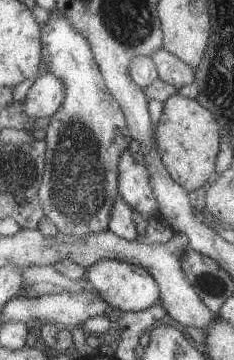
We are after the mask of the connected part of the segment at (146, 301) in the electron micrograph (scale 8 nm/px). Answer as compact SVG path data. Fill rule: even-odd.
M115 259L98 260L86 269L85 280L93 290L99 293L98 296L103 302L116 310L137 312L160 303L159 289L154 278L144 268L128 262Z

